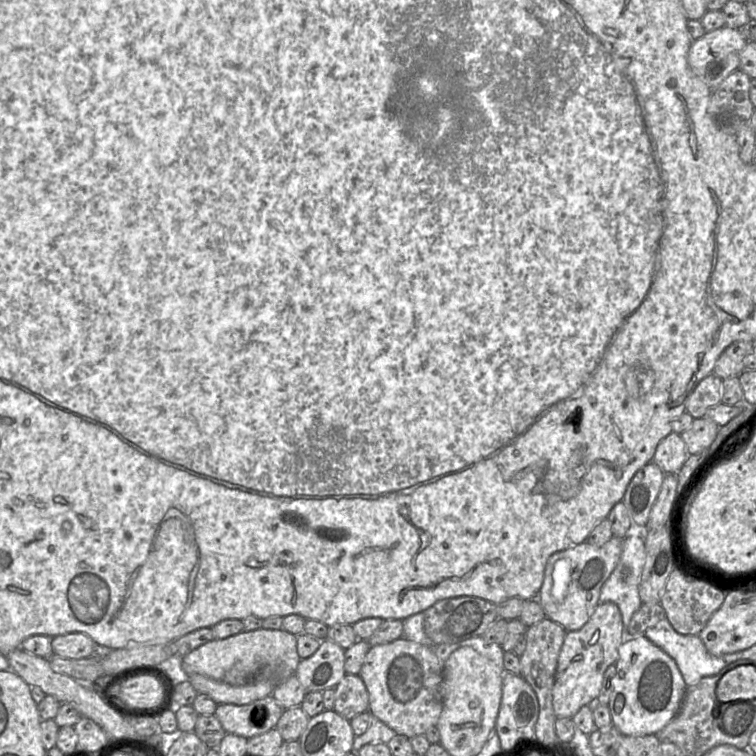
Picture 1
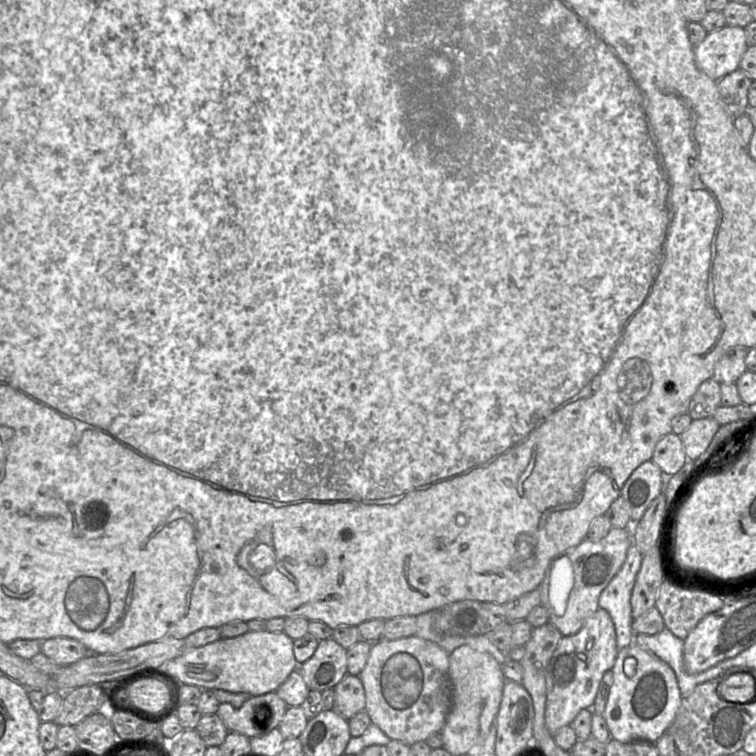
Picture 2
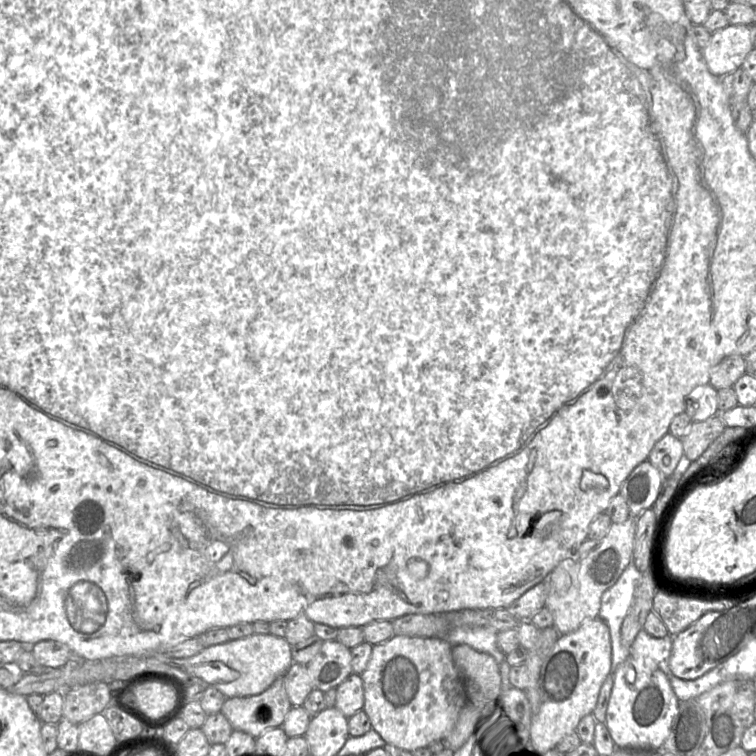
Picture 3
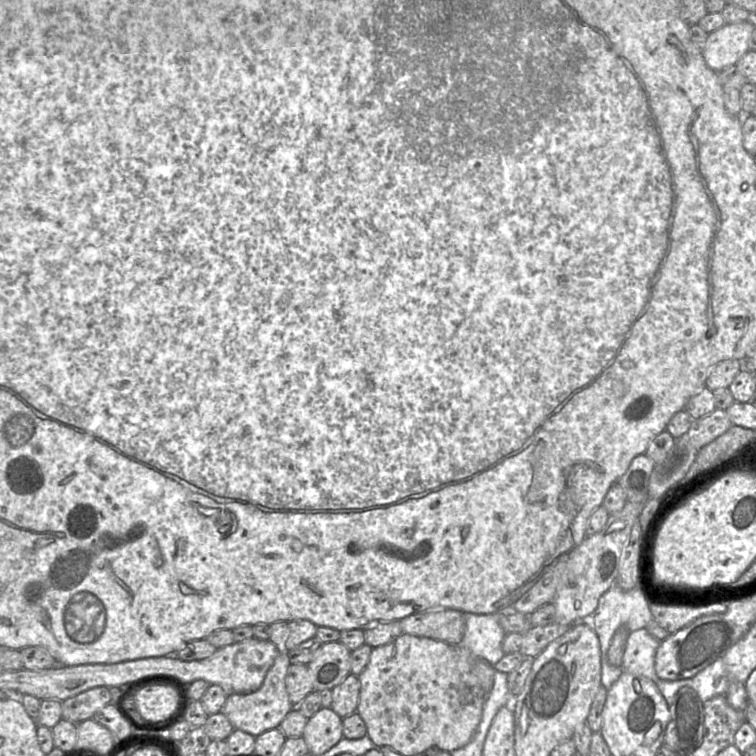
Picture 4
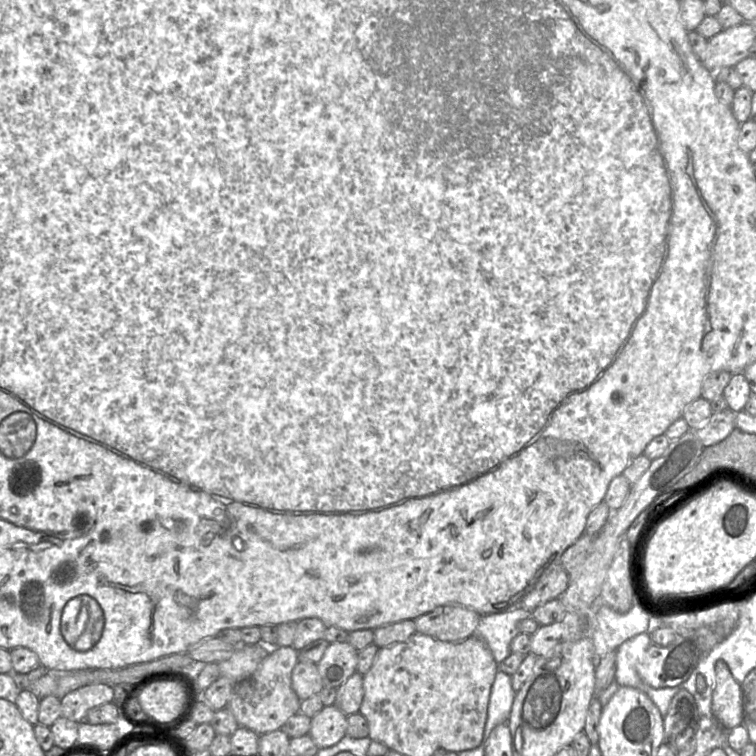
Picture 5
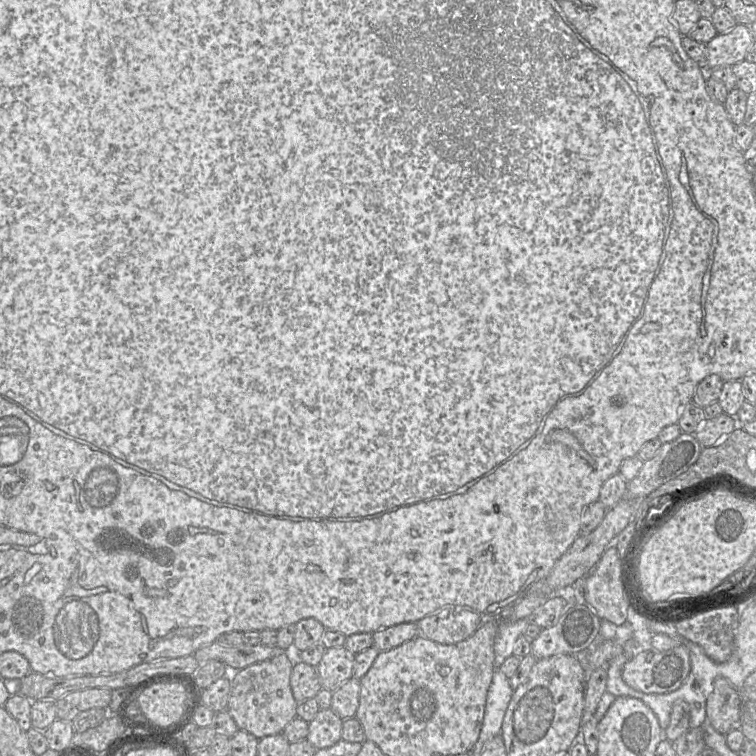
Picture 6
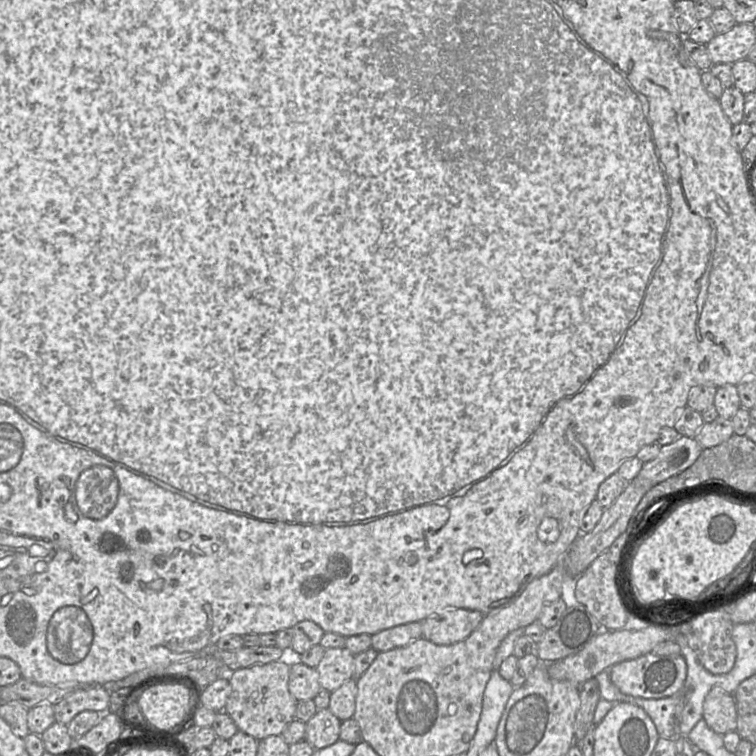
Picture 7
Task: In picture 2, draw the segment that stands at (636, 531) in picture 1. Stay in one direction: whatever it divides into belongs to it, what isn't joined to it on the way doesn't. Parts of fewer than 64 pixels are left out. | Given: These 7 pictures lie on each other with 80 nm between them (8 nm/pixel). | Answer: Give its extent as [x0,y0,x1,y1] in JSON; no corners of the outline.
[598,544,642,650]

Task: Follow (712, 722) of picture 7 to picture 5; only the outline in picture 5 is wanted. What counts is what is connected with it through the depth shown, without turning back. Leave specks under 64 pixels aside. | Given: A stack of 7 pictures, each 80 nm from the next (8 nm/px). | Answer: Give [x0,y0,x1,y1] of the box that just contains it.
[711,661,743,730]

